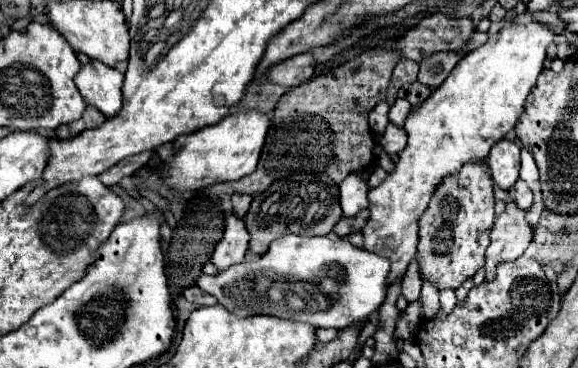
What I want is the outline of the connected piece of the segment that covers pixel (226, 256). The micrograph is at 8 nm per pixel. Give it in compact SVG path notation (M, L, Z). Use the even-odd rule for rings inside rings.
M230 211L226 213L226 231L222 241L218 243L218 247L212 253L212 263L216 265L216 269L222 273L228 267L242 263L246 249L248 249L248 231L244 227L244 221L234 217Z

